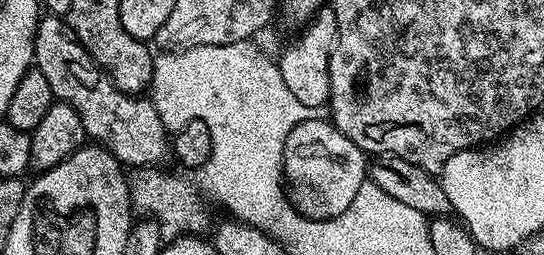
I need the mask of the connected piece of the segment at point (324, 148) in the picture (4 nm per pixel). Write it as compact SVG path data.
M327 118L302 119L293 122L284 136L284 177L290 188L292 206L308 219L333 219L346 213L346 209L350 209L350 201L358 197L358 189L362 189L369 174L370 163L366 152L354 145L354 141L350 141L350 137L346 137L346 133L339 131Z

